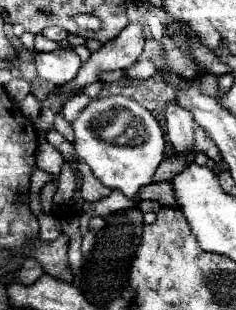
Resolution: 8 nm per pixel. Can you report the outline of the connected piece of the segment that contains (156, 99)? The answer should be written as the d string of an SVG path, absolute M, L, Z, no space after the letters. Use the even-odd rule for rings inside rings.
M156 72L154 78L148 80L128 80L122 78L120 82L110 82L104 86L100 96L110 96L110 94L122 94L130 100L136 100L138 104L142 104L144 108L148 108L150 112L158 112L162 114L162 108L166 106L166 100L174 100L174 86L168 86L160 72Z

